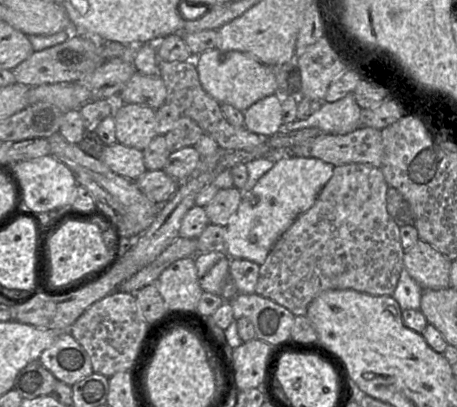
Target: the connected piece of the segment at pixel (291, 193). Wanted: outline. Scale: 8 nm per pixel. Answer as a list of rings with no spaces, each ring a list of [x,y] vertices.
[[[285,156],[275,158],[273,167],[254,185],[251,191],[243,193],[239,207],[225,229],[225,252],[231,259],[246,259],[262,265],[277,240],[296,218],[309,210],[319,193],[330,180],[335,166],[317,158]]]

